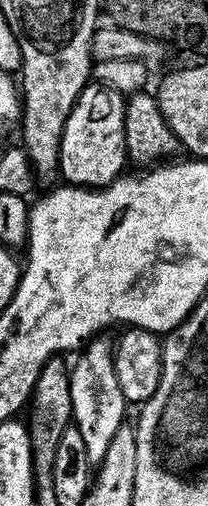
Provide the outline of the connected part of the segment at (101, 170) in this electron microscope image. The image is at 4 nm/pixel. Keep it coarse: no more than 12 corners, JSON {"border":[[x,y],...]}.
{"border":[[80,91],[60,139],[65,184],[104,189],[123,176],[126,97]]}

